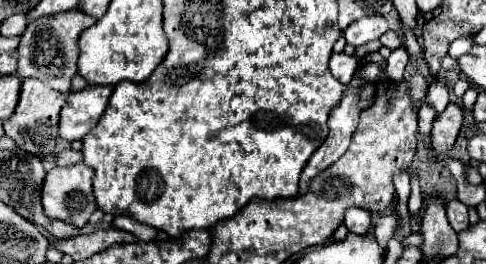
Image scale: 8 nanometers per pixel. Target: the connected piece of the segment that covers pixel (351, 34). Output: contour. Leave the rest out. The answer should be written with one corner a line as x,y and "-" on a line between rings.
383,16
359,18
359,20
351,22
351,26
347,26
343,36
345,36
347,44
361,46
361,44
367,44
371,40
377,40
387,30
389,30
389,26
387,26
387,20

